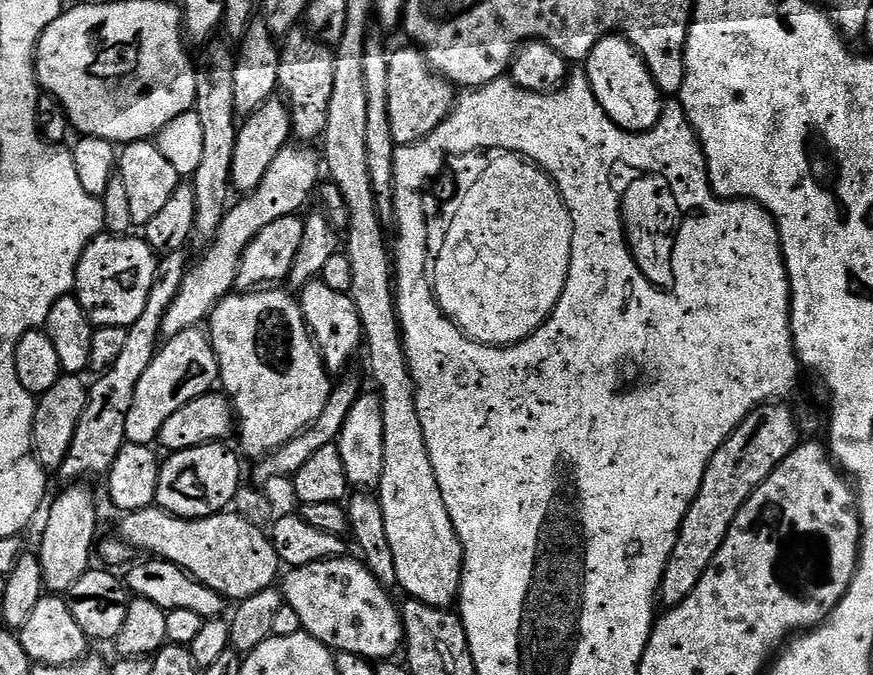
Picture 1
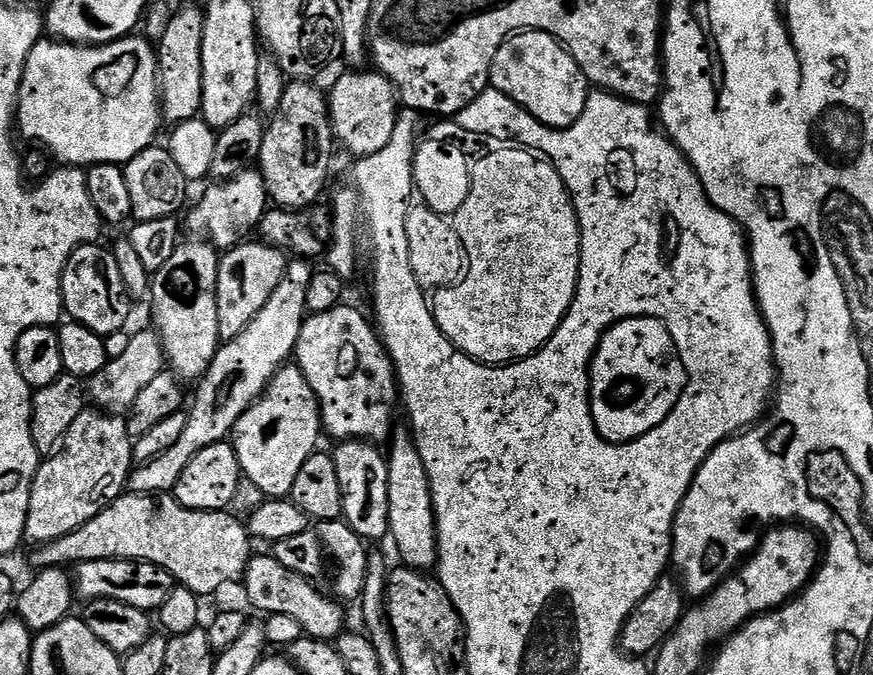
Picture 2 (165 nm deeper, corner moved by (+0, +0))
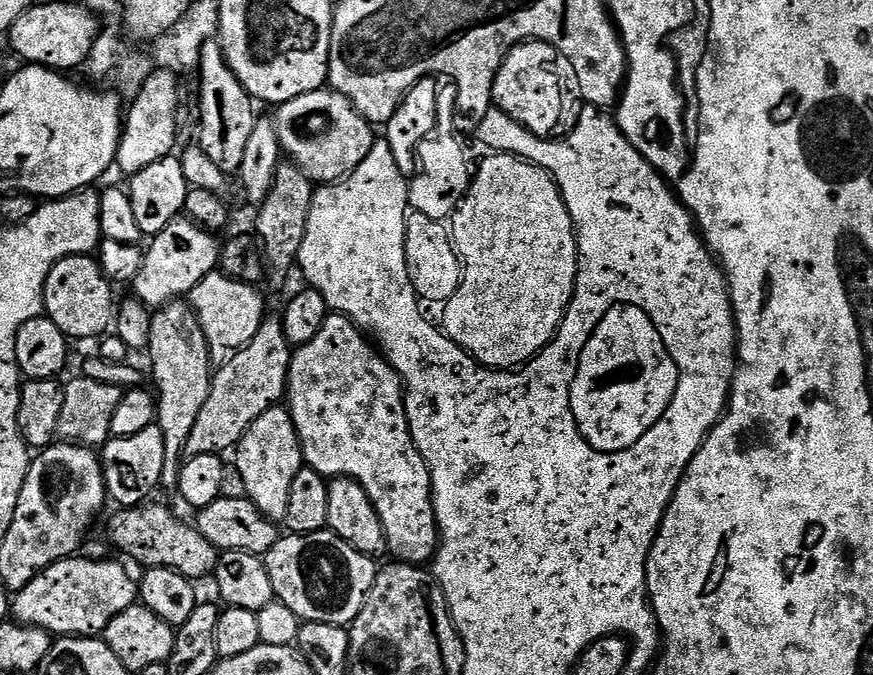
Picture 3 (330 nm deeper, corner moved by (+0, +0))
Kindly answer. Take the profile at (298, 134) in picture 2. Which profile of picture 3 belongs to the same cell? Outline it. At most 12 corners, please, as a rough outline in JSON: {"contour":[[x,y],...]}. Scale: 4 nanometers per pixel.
{"contour":[[281,163],[255,235],[272,280],[295,269],[314,191]]}

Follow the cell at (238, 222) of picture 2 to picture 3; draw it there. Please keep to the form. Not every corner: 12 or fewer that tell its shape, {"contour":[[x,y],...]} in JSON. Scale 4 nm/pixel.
{"contour":[[187,218],[151,237],[134,296],[152,310],[217,271],[221,241]]}

